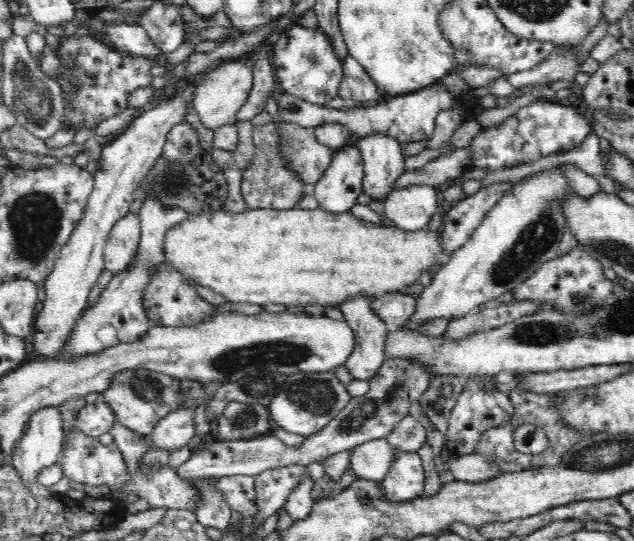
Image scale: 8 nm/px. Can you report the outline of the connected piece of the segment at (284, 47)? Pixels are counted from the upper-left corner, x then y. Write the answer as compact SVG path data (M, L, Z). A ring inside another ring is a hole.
M292 24L290 30L275 36L273 49L273 73L276 74L284 92L318 105L338 98L343 81L343 64L336 57L332 43L322 30Z

